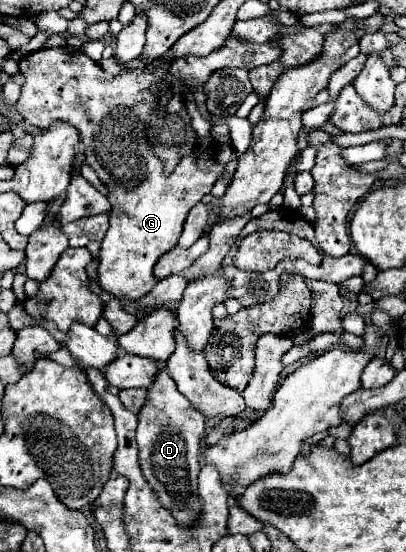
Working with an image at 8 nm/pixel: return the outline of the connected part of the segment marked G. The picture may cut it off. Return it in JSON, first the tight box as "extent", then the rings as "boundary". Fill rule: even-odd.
{"extent":[16,45,226,299],"boundary":[[[68,45],[40,49],[24,55],[20,61],[20,71],[24,73],[26,81],[22,85],[22,95],[16,103],[16,111],[24,117],[24,121],[28,121],[38,129],[48,129],[54,121],[66,121],[68,125],[74,125],[74,129],[78,129],[80,133],[80,143],[84,145],[86,163],[108,187],[108,201],[112,205],[110,227],[106,231],[106,237],[102,239],[98,263],[98,281],[102,289],[116,297],[126,299],[144,297],[156,285],[152,269],[158,257],[178,243],[188,211],[204,195],[212,191],[216,179],[226,169],[226,165],[218,161],[218,145],[210,145],[214,143],[214,137],[198,137],[198,145],[192,147],[186,155],[182,155],[174,171],[166,175],[164,159],[160,159],[154,153],[148,141],[148,125],[156,109],[154,93],[150,93],[150,89],[154,83],[160,81],[154,73],[146,69],[132,69],[122,75],[108,75],[96,61],[92,61],[88,55]]]}

